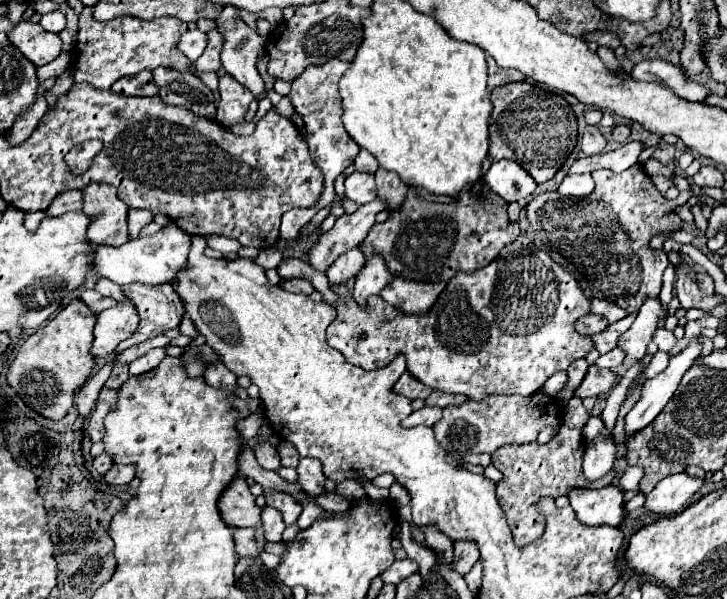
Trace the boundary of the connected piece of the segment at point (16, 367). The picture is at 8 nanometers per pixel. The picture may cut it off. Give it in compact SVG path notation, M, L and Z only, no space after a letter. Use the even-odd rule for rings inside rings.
M72 300L58 312L54 320L28 336L28 340L20 346L18 356L6 374L8 384L38 414L60 420L70 410L76 390L84 384L94 366L94 358L90 354L94 326L96 314L82 300Z

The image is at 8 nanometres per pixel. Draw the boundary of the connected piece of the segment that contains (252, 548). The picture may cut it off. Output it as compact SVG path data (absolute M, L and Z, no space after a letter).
M234 528L234 546L238 556L258 556L252 528Z

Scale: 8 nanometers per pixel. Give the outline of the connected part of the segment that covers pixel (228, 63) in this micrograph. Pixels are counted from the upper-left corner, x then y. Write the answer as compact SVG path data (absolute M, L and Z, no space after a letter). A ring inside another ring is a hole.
M226 6L226 8L220 12L220 16L216 18L216 26L218 26L220 34L222 34L224 40L226 40L226 42L224 42L224 48L222 48L222 66L224 66L224 70L226 70L230 76L234 76L242 86L246 86L246 88L256 96L251 102L246 114L246 121L250 122L258 109L260 96L264 94L264 82L262 82L260 72L258 72L258 68L256 68L256 58L258 58L258 52L260 52L262 46L264 46L264 40L240 20L236 8L232 8L232 6Z

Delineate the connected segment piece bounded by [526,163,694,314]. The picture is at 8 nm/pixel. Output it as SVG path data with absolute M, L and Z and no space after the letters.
M637 163L624 172L616 174L612 170L594 170L592 172L596 188L592 194L582 198L566 198L558 192L544 192L532 198L532 202L526 206L530 230L534 236L534 244L542 250L548 250L552 254L550 258L554 262L560 262L560 266L568 268L568 264L574 266L578 274L584 276L584 284L592 298L602 298L608 302L618 304L628 314L634 314L640 310L642 302L648 298L658 298L662 290L662 274L668 266L666 252L654 252L650 248L650 238L656 232L674 232L682 228L682 220L674 214L674 208L685 204L692 196L693 190L681 191L674 200L666 200L656 186L652 184L650 176L644 174L644 169Z

